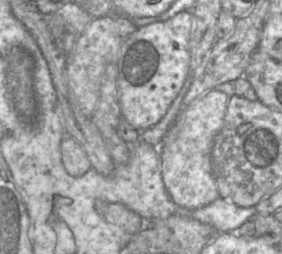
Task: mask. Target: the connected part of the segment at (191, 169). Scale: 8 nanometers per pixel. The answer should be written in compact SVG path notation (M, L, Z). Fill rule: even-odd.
M216 89L202 94L176 116L158 147L164 186L170 198L178 206L197 209L220 197L212 172L211 152L215 136L223 125L229 98L227 94Z

